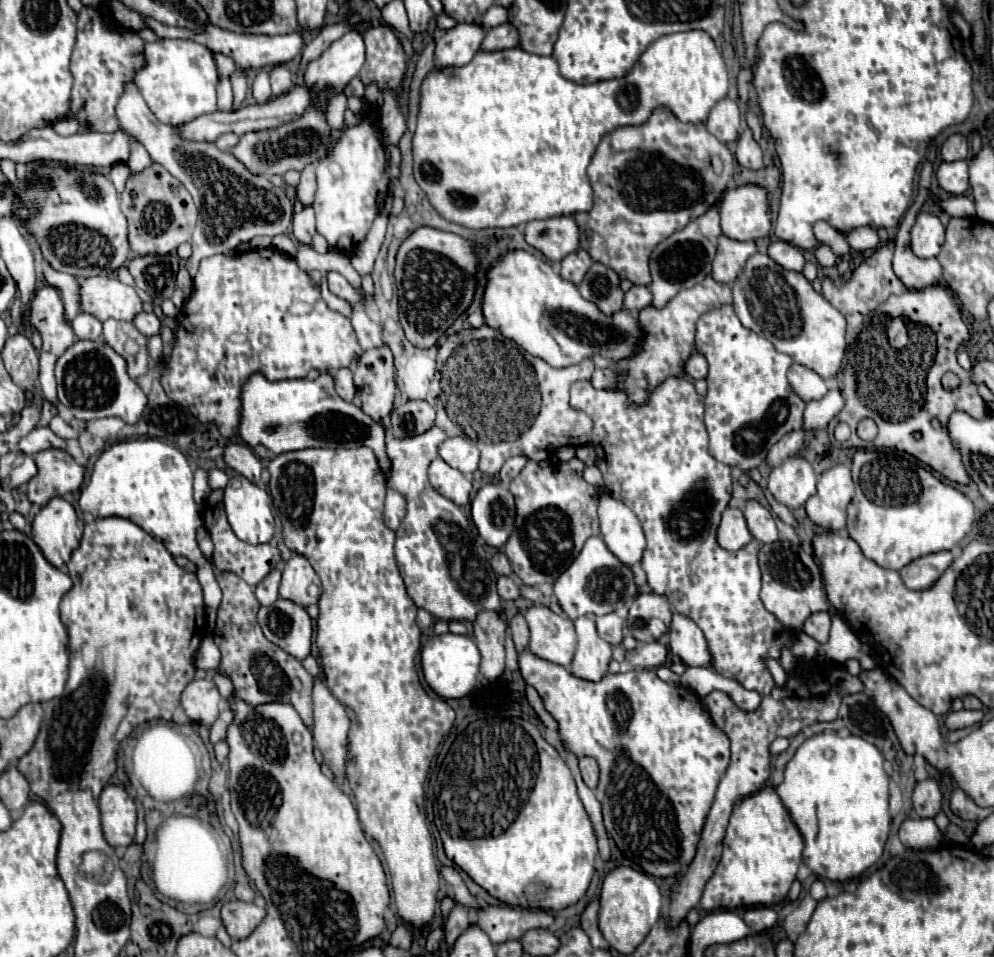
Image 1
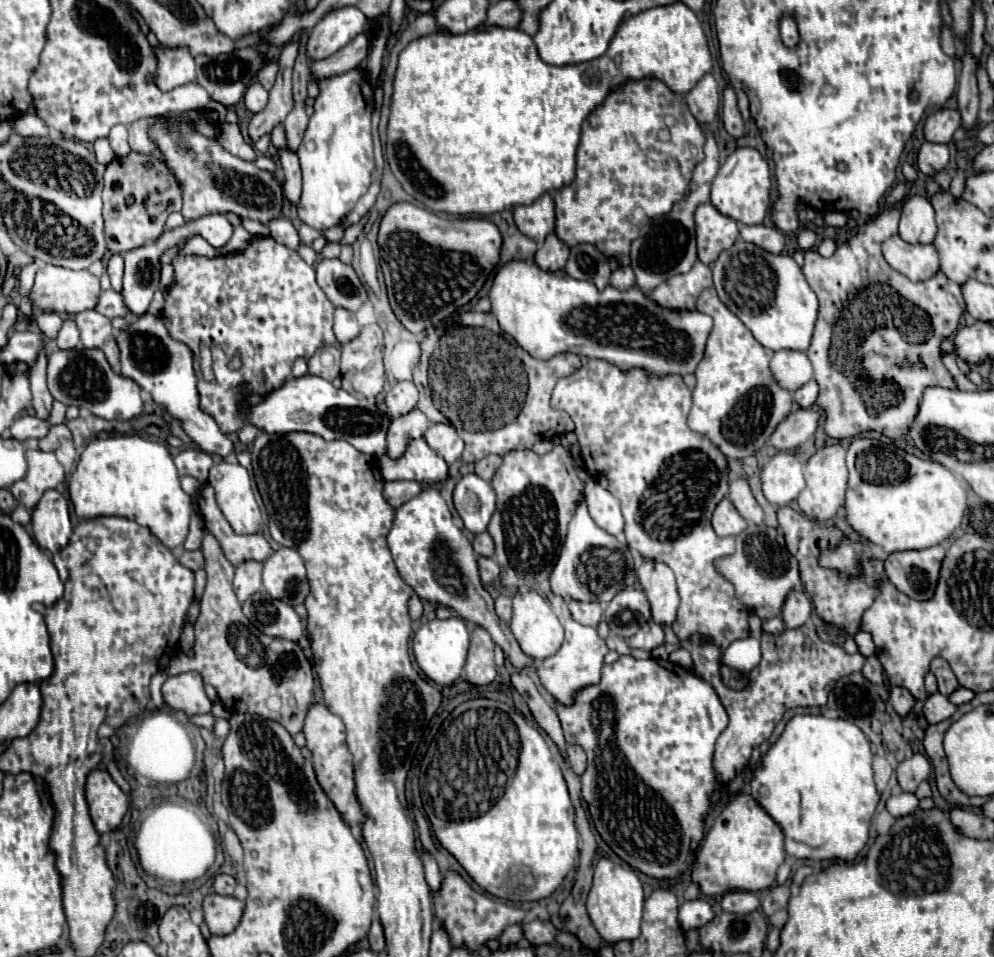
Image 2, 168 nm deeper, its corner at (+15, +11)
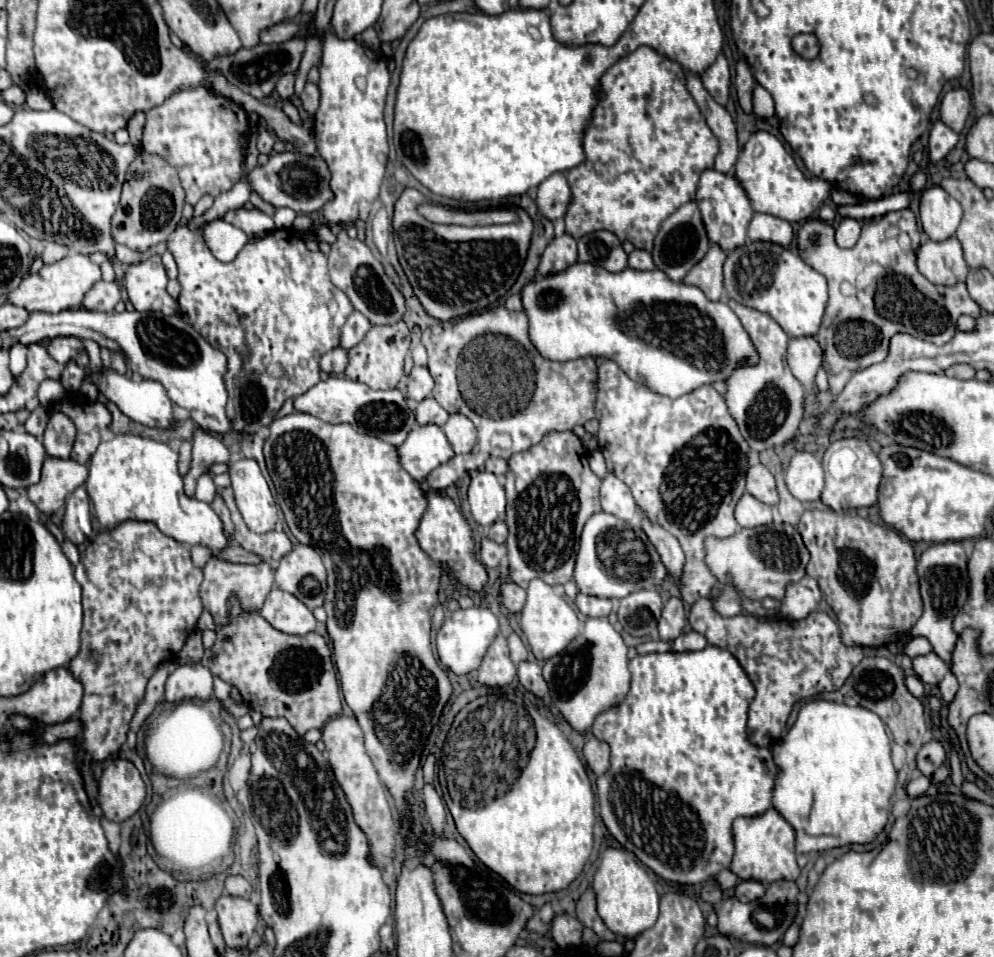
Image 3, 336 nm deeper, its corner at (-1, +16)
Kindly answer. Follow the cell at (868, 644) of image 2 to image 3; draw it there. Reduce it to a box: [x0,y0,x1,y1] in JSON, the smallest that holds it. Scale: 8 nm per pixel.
[900,542,968,664]

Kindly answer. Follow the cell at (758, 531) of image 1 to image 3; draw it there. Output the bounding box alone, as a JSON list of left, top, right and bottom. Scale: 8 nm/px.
[746,464,778,506]

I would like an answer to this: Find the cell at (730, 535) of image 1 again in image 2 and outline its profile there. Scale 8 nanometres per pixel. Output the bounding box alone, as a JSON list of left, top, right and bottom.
[712,497,746,537]

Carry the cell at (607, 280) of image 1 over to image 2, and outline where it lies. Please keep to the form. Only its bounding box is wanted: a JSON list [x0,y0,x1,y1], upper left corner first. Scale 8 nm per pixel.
[564,245,610,289]

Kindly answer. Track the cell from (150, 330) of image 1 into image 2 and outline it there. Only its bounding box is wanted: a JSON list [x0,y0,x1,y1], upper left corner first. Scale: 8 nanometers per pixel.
[94,289,128,319]

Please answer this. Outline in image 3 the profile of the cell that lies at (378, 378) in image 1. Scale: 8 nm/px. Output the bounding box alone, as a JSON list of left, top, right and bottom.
[346,320,410,390]

